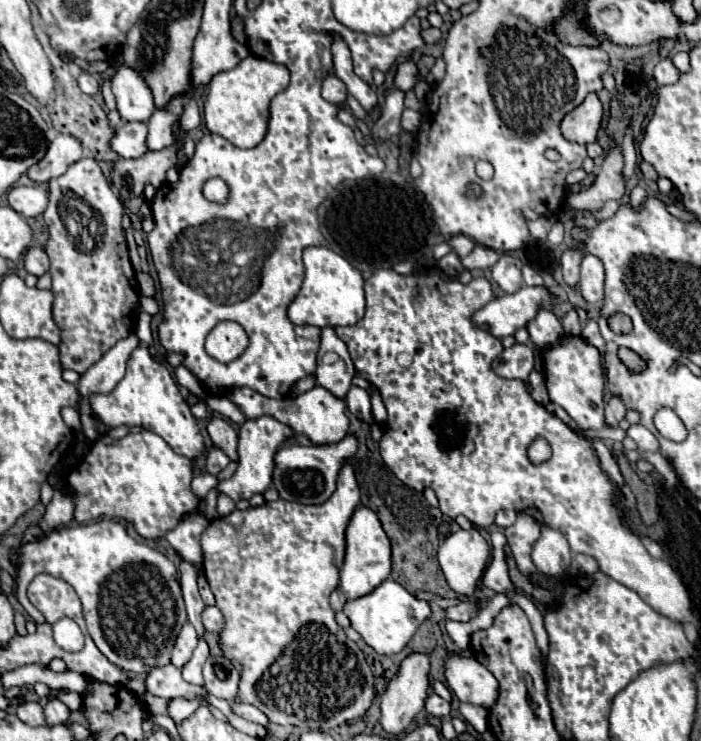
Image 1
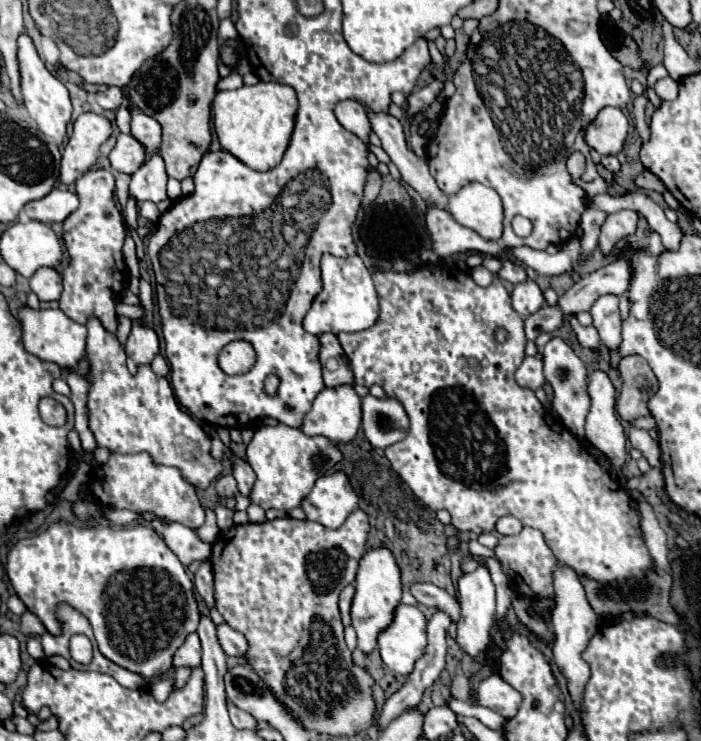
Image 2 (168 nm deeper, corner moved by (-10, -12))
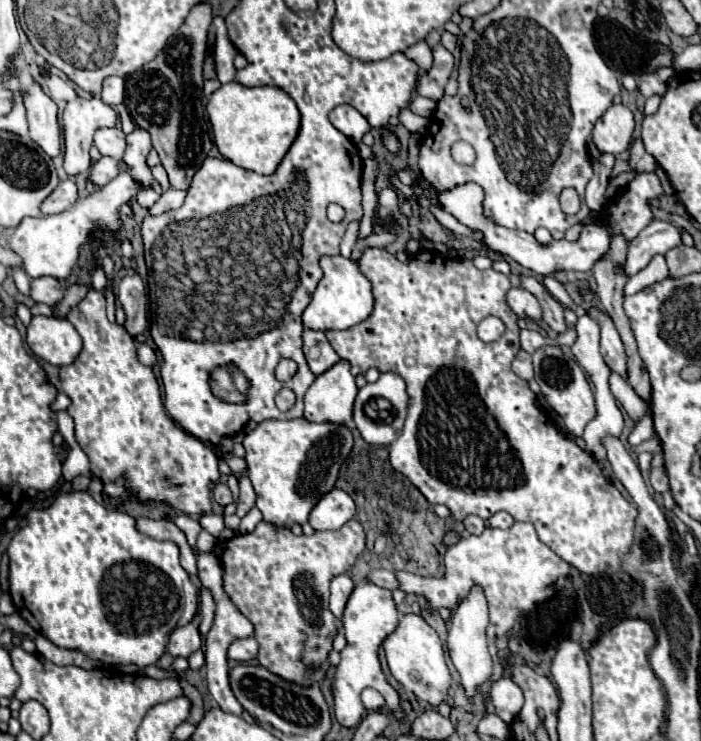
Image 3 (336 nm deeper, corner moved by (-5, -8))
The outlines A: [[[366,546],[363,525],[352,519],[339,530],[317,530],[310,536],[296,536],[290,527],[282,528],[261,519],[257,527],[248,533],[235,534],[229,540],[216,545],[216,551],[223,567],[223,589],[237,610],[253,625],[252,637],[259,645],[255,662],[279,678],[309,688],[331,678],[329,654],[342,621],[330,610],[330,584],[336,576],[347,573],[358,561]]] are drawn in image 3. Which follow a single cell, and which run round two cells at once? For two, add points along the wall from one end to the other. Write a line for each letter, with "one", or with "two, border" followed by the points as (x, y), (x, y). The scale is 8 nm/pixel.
A: one

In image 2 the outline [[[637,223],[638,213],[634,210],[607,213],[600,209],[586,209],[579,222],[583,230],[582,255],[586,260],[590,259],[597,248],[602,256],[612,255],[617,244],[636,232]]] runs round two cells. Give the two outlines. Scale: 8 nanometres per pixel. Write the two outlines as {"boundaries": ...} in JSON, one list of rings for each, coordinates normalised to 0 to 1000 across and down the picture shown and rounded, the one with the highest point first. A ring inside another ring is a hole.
{"boundaries":[[[[836,282],[829,291],[826,306],[832,310],[829,318],[830,344],[835,350],[842,350],[853,333],[853,324],[857,314],[859,301],[869,287],[856,282]]],[[[889,282],[883,286],[869,287],[859,301],[853,324],[853,337],[859,345],[870,345],[876,341],[879,331],[907,313],[910,287],[904,283]]]]}

